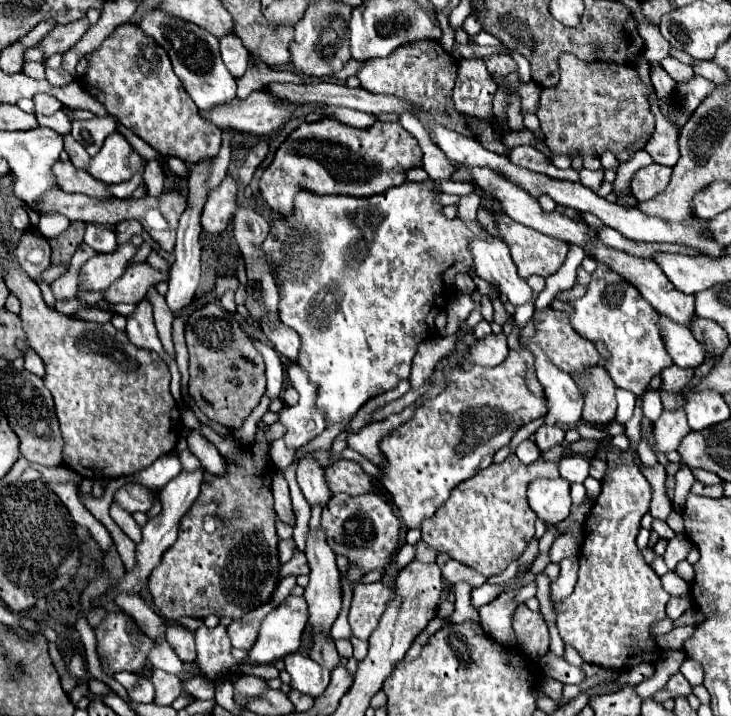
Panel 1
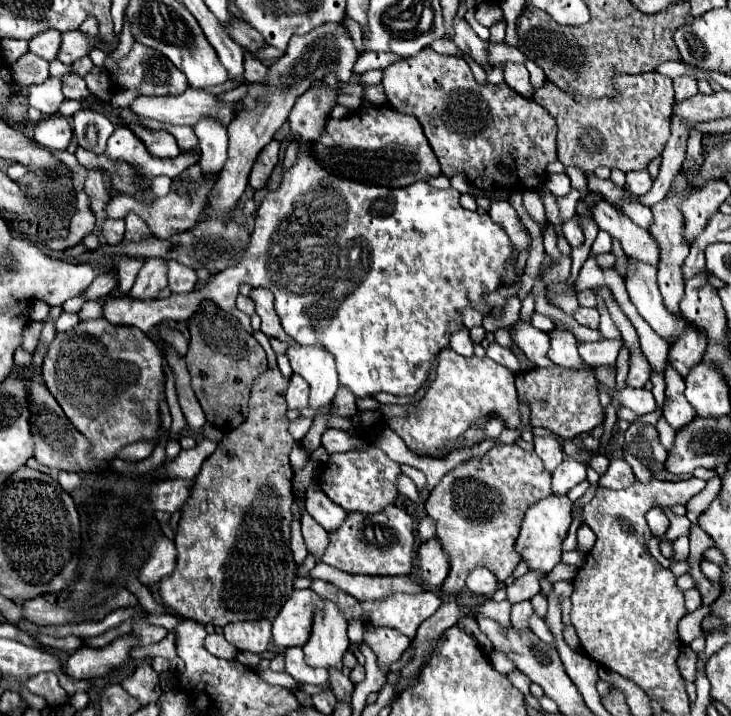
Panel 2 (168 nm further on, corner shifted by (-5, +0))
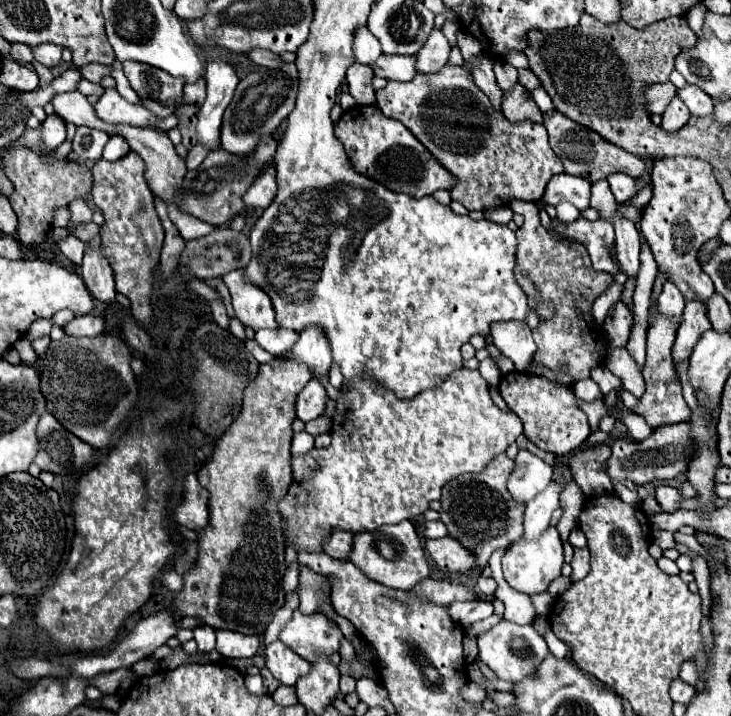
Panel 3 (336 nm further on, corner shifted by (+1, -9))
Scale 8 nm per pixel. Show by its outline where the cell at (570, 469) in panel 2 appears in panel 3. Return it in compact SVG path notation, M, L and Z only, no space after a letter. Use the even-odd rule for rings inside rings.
M553 479L545 491L537 493L525 509L525 539L537 539L541 531L549 525L553 511L559 507L559 495L561 495L563 483L559 479Z

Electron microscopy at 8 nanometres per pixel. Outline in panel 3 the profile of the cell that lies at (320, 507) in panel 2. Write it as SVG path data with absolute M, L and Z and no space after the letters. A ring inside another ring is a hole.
M333 529L323 539L323 551L337 559L349 559L351 541L353 541L353 533L343 529Z

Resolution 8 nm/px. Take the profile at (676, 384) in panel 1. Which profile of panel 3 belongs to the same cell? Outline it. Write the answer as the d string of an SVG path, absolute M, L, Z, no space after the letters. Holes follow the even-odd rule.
M685 305L683 321L677 329L677 339L675 339L675 345L673 345L673 361L675 363L687 361L693 347L697 345L699 337L707 329L711 329L709 319L707 319L707 311L701 309L701 305Z

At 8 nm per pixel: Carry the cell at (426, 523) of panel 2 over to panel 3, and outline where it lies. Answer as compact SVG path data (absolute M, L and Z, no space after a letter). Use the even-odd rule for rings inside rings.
M429 521L425 525L423 535L425 535L425 539L439 539L439 537L447 535L447 529L445 529L445 525L441 525L441 521Z

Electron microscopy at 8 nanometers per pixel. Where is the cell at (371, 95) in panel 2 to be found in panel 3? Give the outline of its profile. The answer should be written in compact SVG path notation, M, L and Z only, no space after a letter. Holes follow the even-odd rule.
M353 63L347 69L347 83L349 83L349 93L355 97L357 105L375 105L375 91L371 87L373 71L369 65Z

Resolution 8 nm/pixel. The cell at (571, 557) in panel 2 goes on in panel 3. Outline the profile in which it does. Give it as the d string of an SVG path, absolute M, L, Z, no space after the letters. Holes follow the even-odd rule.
M575 549L573 561L571 561L573 573L571 573L571 581L583 579L589 573L589 549Z

